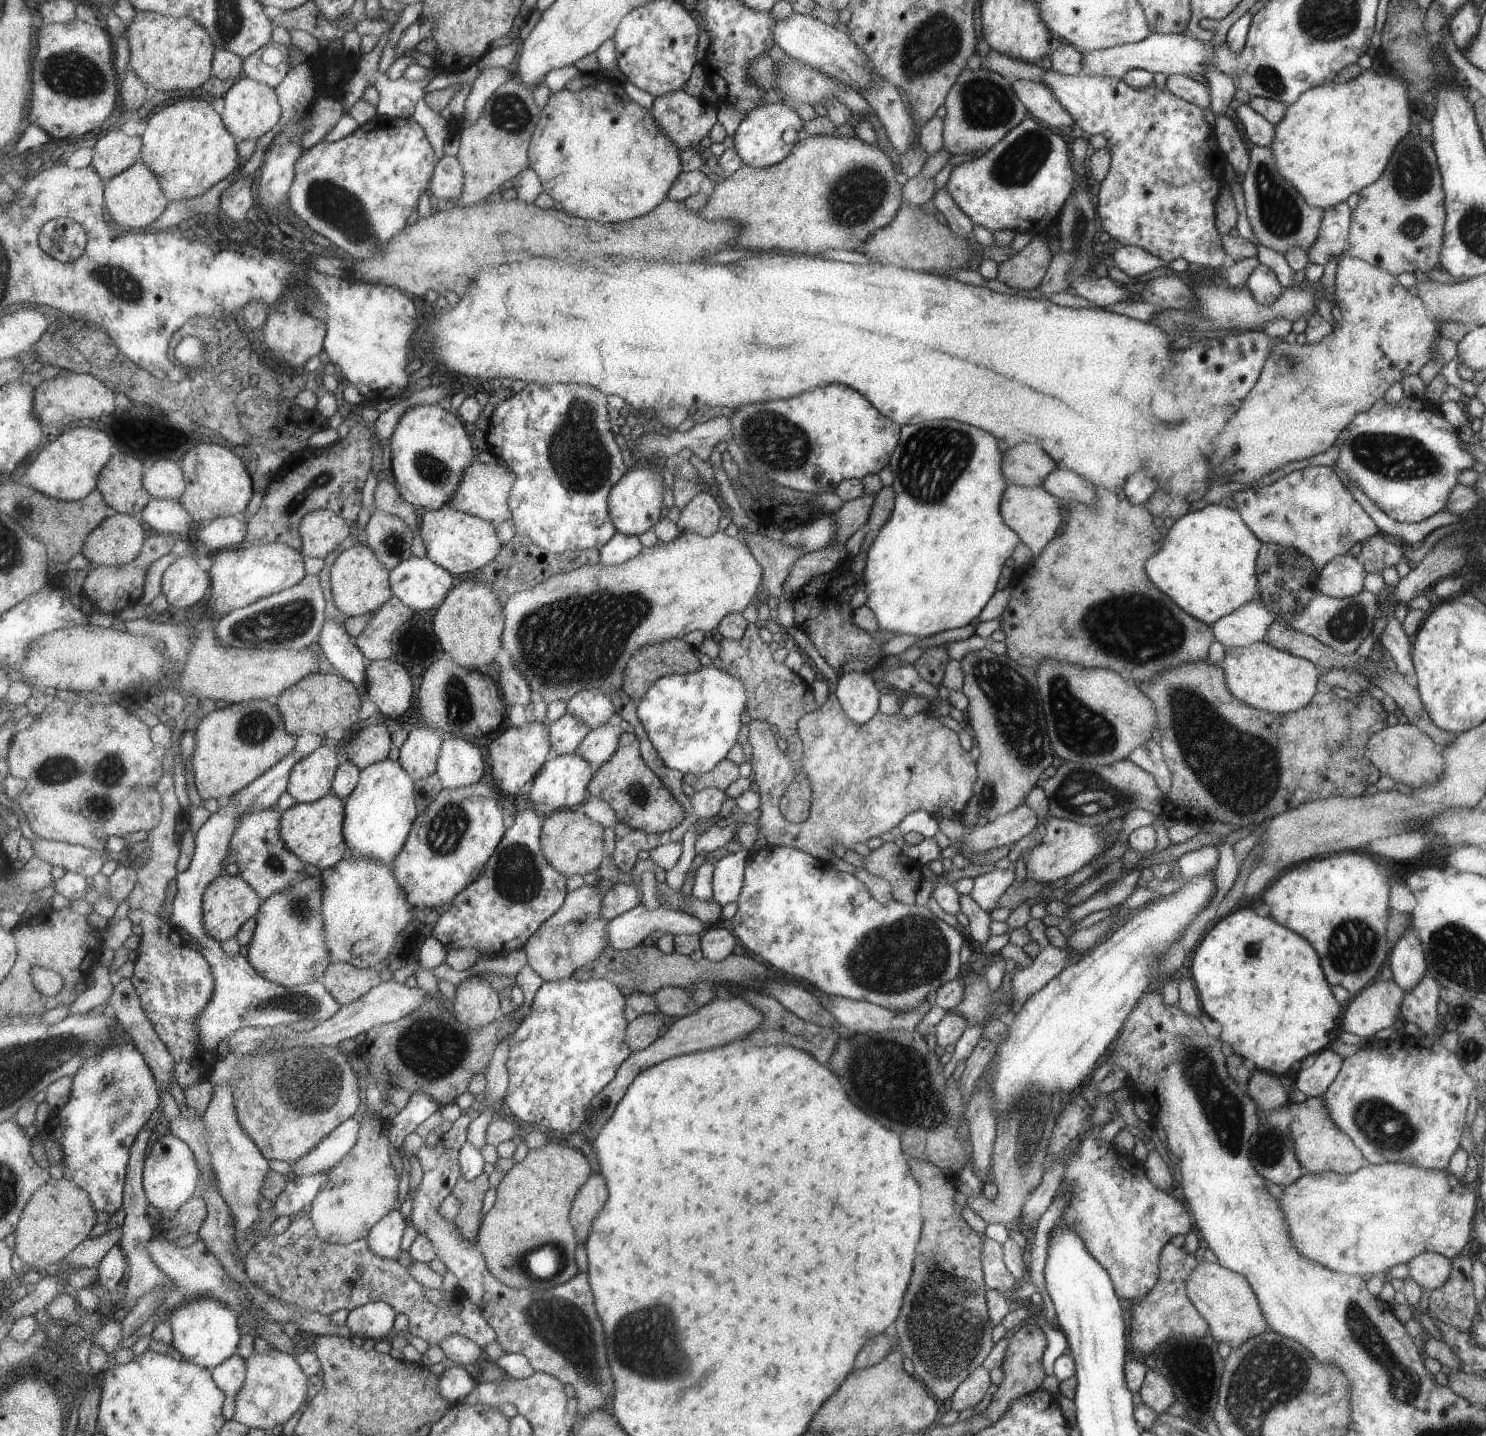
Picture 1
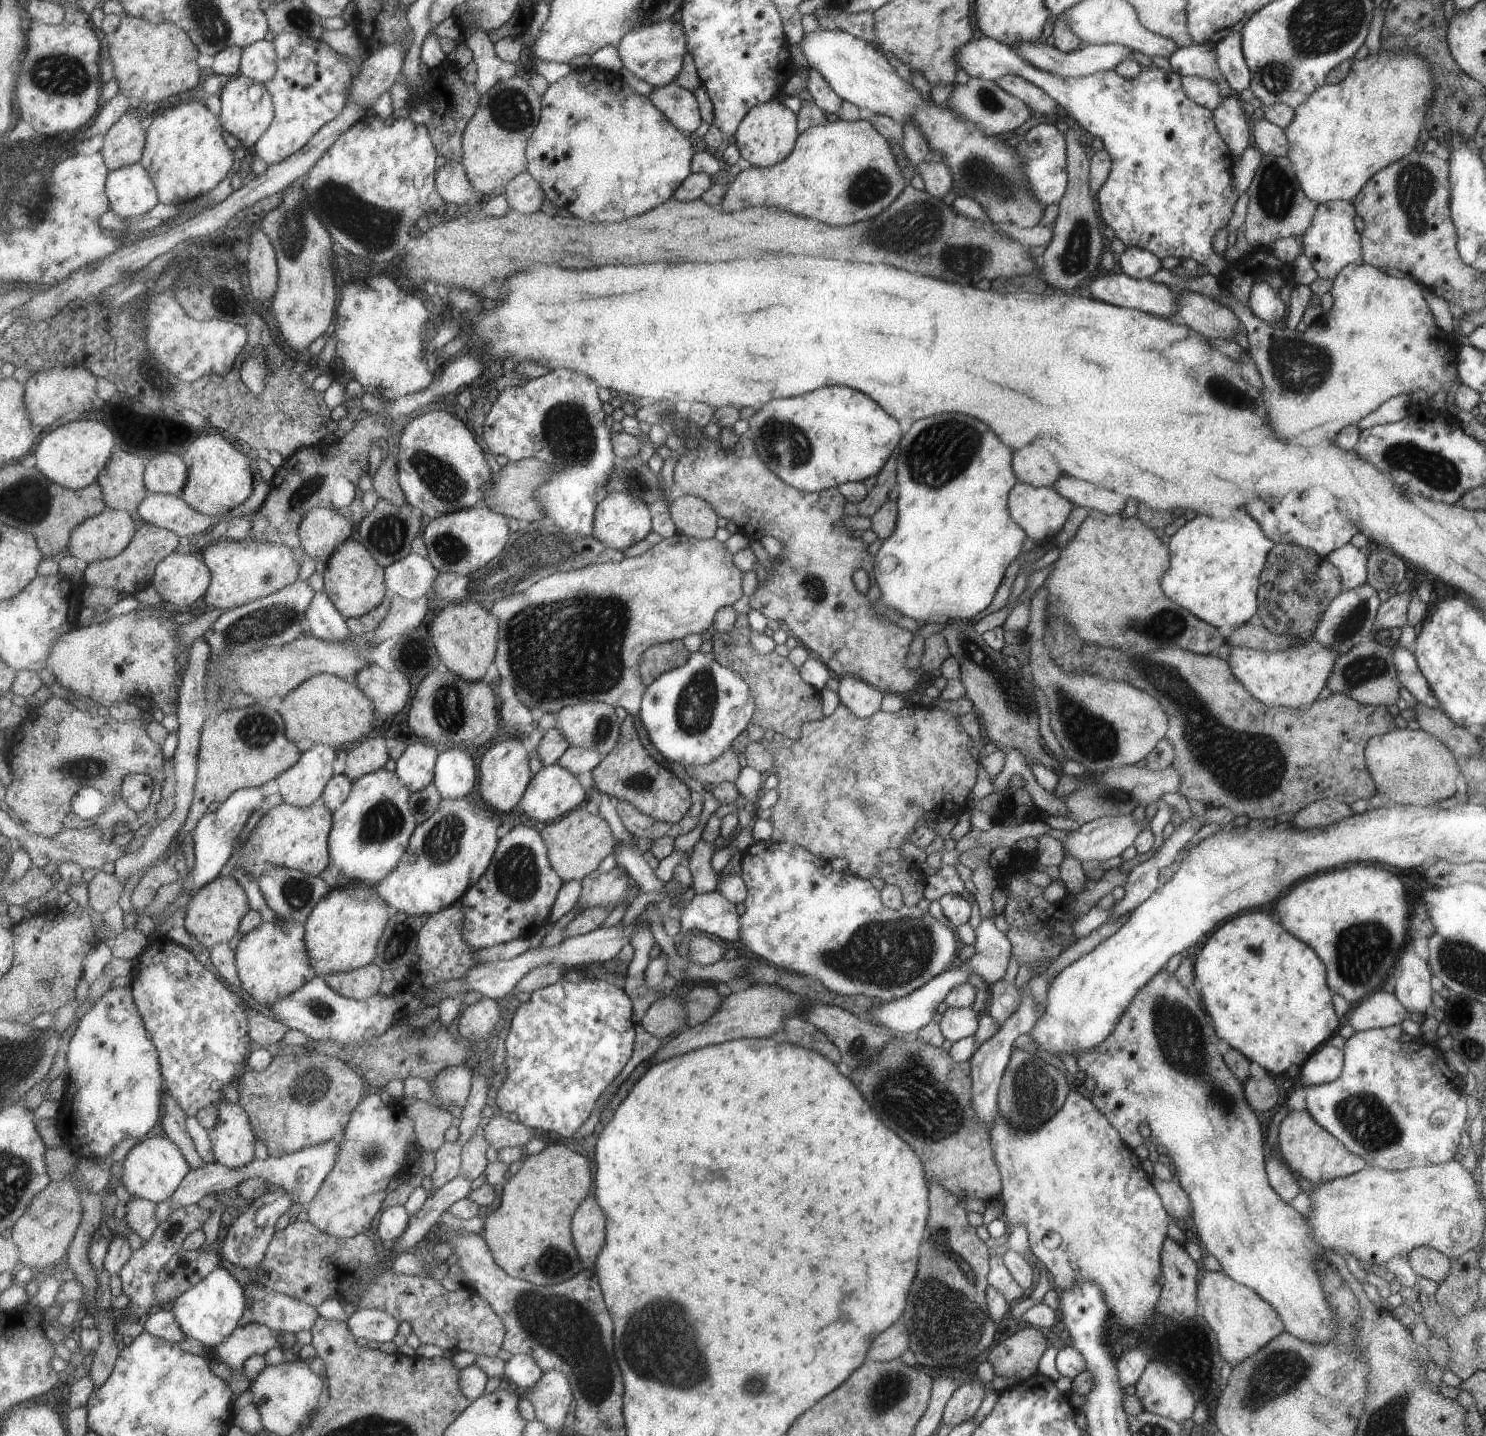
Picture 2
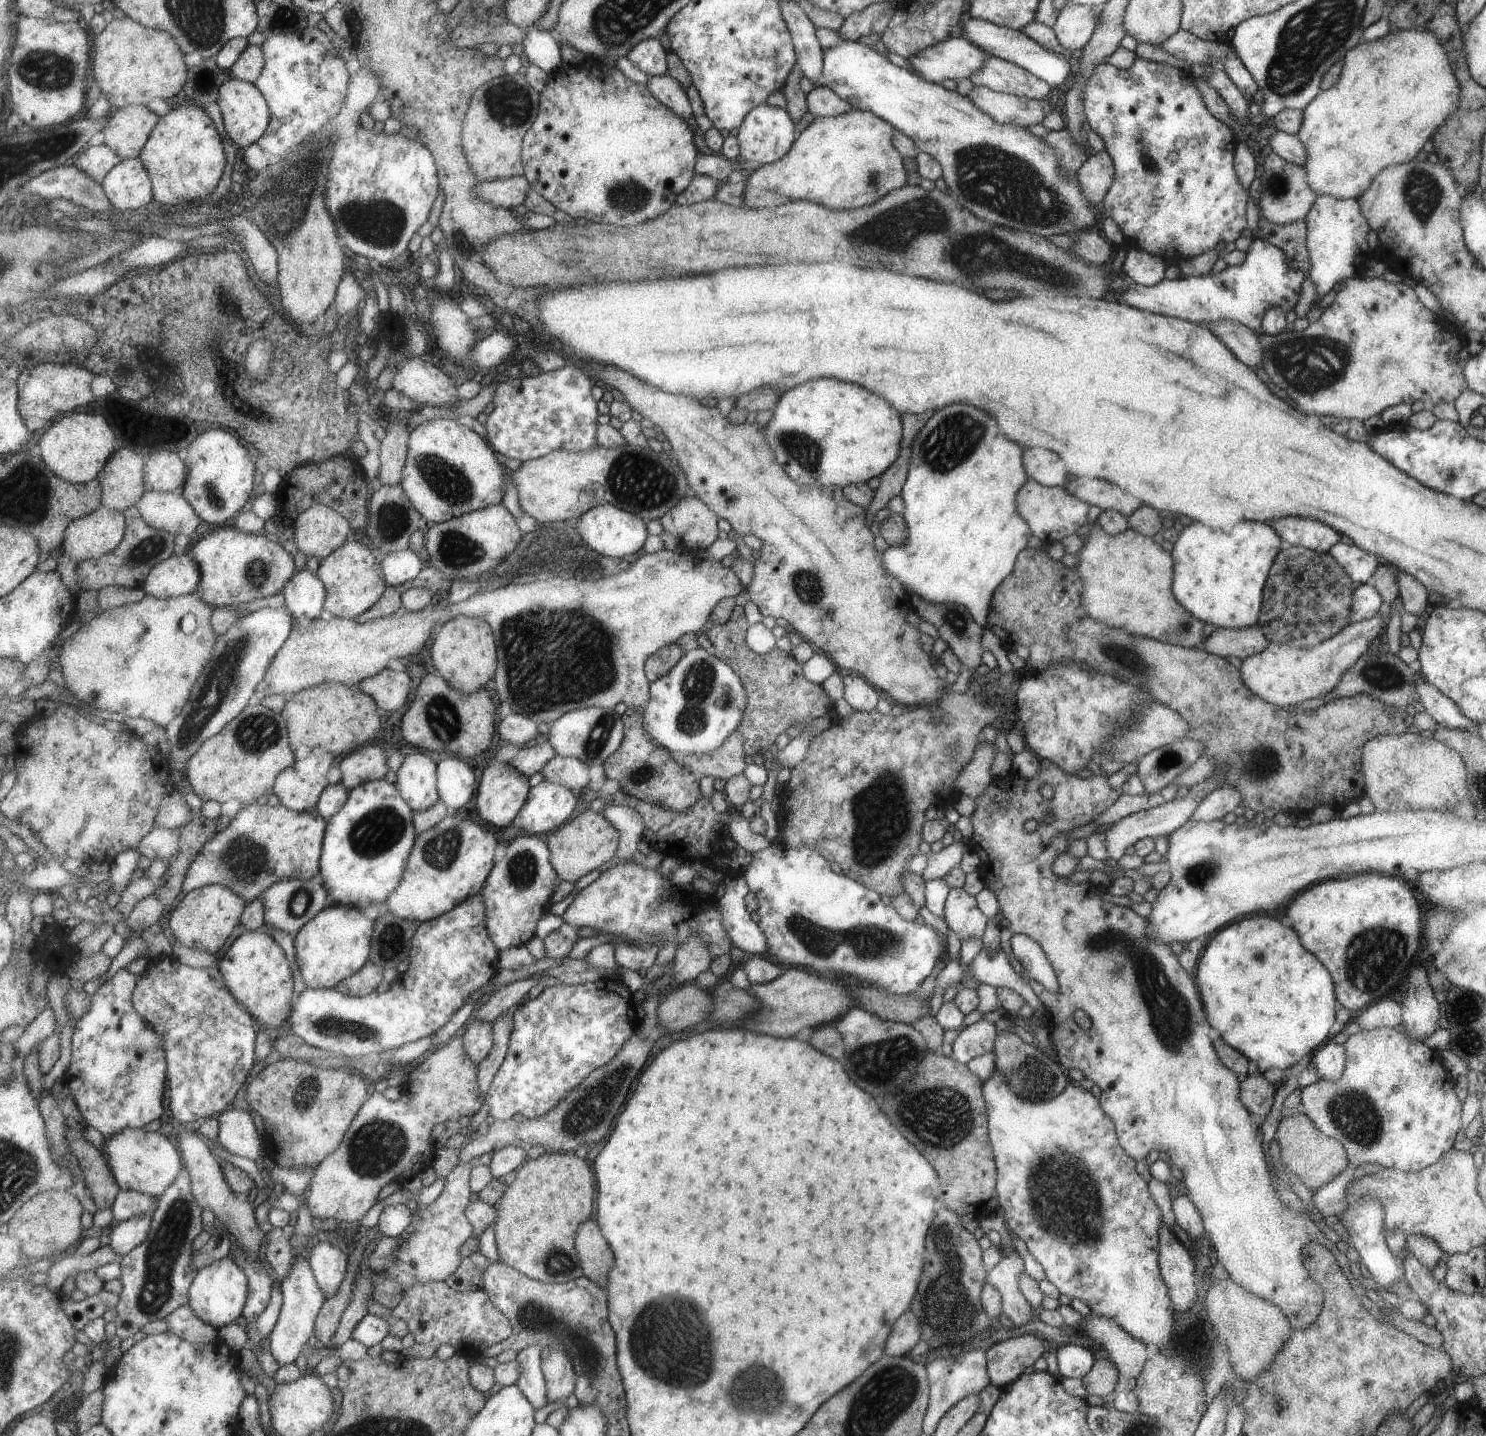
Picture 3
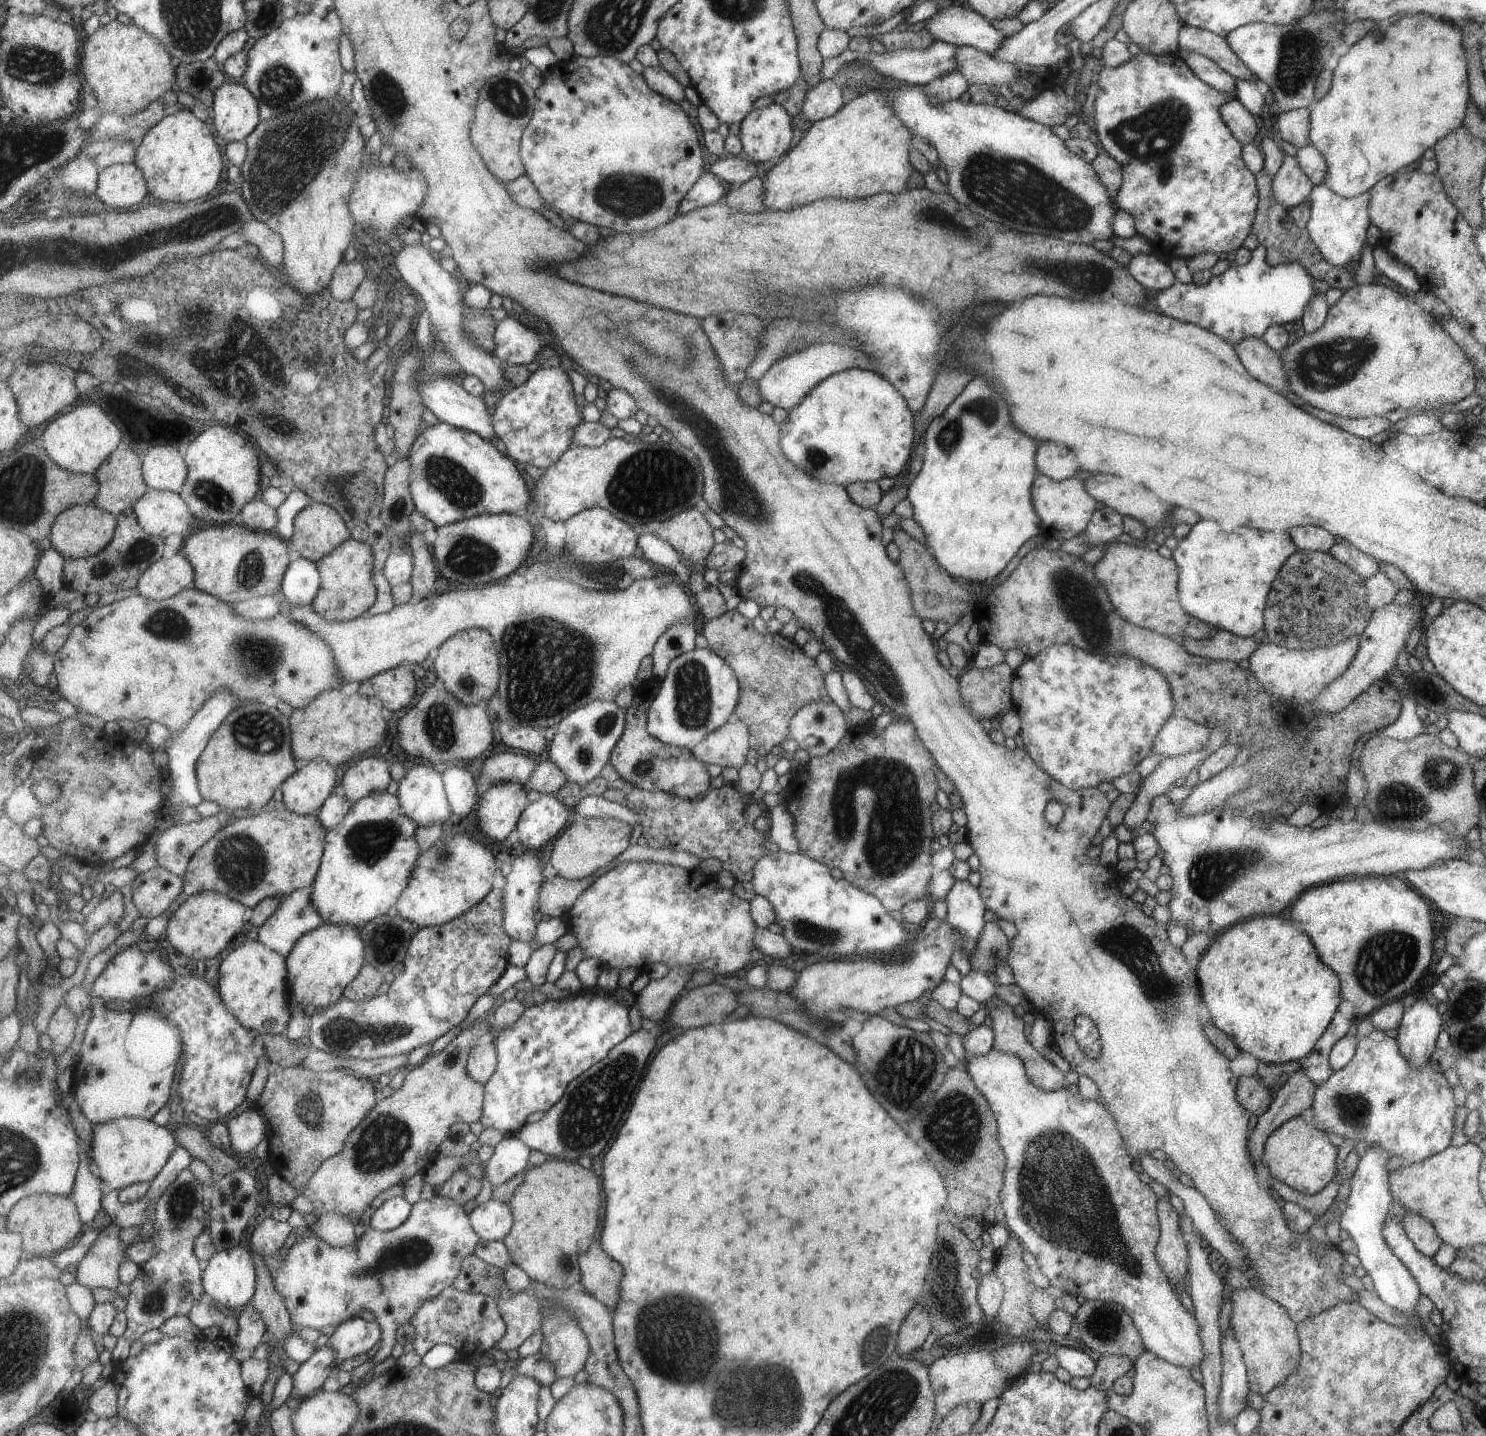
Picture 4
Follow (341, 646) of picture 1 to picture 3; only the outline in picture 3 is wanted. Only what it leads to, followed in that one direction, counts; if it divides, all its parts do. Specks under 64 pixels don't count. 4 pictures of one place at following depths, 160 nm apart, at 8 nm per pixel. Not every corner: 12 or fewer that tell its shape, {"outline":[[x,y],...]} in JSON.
{"outline":[[309,568],[284,589],[298,621],[321,618],[327,588]]}

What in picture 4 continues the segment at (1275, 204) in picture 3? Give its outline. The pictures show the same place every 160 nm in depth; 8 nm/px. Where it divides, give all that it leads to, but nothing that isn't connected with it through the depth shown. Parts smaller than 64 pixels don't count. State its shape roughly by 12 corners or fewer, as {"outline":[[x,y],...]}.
{"outline":[[1286,155],[1272,176],[1273,198],[1293,208],[1308,198],[1311,180]]}

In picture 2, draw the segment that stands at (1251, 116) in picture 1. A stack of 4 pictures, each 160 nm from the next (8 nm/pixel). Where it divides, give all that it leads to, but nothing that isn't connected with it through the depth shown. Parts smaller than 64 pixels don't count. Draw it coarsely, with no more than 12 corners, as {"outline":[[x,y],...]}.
{"outline":[[1252,117],[1252,135],[1262,154],[1286,157],[1283,129]]}

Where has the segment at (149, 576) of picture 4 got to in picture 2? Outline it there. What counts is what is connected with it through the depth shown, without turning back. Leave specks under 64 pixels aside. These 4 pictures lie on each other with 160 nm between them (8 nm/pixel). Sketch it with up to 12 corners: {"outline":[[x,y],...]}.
{"outline":[[201,551],[162,561],[154,575],[160,597],[191,606],[207,593],[212,571]]}

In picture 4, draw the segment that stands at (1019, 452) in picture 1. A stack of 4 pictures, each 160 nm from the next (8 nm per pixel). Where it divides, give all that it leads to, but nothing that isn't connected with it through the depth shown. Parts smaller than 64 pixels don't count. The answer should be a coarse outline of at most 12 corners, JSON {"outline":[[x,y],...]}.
{"outline":[[1041,442],[1039,475],[1057,482],[1077,471],[1067,446]]}

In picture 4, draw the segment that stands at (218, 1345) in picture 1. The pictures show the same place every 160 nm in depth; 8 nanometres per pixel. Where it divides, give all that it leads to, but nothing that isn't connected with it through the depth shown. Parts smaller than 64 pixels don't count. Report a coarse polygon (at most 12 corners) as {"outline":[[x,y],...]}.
{"outline":[[245,1241],[206,1263],[203,1292],[235,1312],[256,1294]]}

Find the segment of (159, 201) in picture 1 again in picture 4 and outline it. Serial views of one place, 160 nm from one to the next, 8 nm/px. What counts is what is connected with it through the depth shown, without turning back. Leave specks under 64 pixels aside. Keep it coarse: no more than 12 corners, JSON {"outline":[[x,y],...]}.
{"outline":[[137,162],[100,172],[104,207],[134,210],[149,188]]}

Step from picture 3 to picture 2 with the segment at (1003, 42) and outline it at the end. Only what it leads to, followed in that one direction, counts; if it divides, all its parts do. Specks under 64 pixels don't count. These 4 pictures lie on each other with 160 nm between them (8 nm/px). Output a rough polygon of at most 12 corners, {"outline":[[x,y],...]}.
{"outline":[[1041,42],[1010,48],[1037,70],[1059,78],[1113,70],[1133,58],[1116,43],[1069,54]]}

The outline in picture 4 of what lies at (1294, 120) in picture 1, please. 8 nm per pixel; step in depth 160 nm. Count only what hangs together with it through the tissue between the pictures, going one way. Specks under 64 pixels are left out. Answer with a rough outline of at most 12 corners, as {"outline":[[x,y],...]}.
{"outline":[[1377,21],[1309,108],[1322,185],[1372,189],[1468,107],[1456,23]]}

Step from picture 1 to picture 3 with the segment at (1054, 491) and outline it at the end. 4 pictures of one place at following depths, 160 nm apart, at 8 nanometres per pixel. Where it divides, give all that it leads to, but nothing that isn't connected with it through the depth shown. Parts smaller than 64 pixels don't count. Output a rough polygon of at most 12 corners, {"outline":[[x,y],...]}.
{"outline":[[1068,478],[1062,487],[1089,506],[1129,517],[1139,499],[1105,480]]}

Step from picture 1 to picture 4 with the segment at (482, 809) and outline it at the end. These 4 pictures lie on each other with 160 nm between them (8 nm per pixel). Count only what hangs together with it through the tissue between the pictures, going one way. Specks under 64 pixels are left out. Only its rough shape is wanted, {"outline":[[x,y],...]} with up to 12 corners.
{"outline":[[462,832],[421,850],[398,918],[443,926],[479,904],[499,864]]}

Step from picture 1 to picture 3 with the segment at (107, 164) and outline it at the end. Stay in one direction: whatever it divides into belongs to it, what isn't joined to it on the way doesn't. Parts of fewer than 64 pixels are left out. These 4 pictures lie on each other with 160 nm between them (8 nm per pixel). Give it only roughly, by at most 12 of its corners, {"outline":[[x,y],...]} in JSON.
{"outline":[[146,105],[113,111],[104,144],[138,158],[160,116]]}

